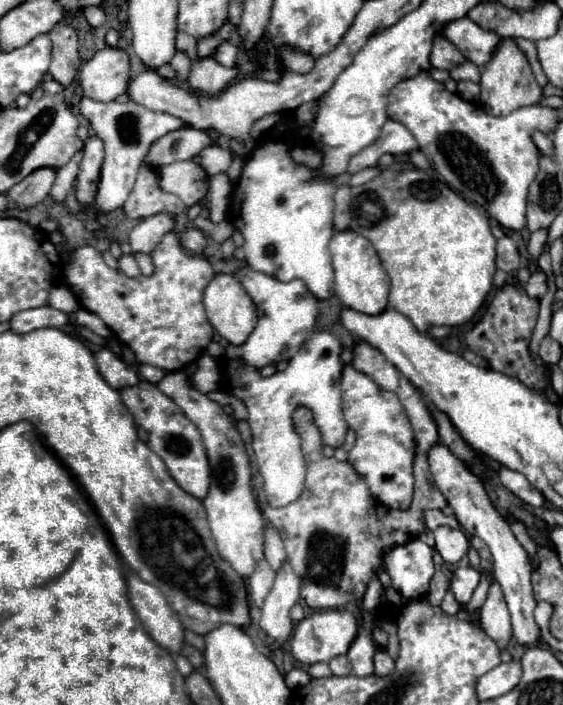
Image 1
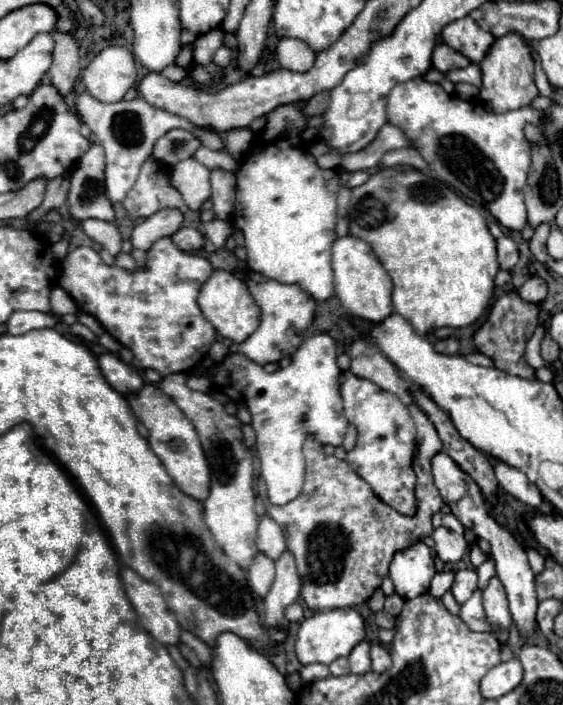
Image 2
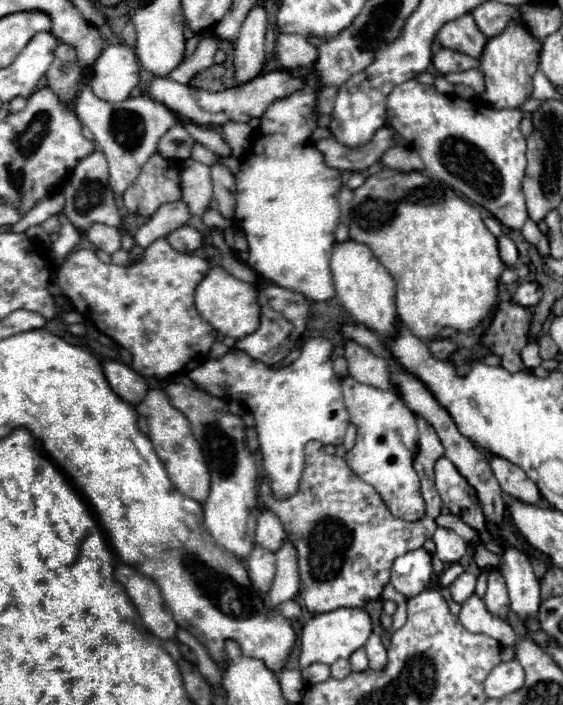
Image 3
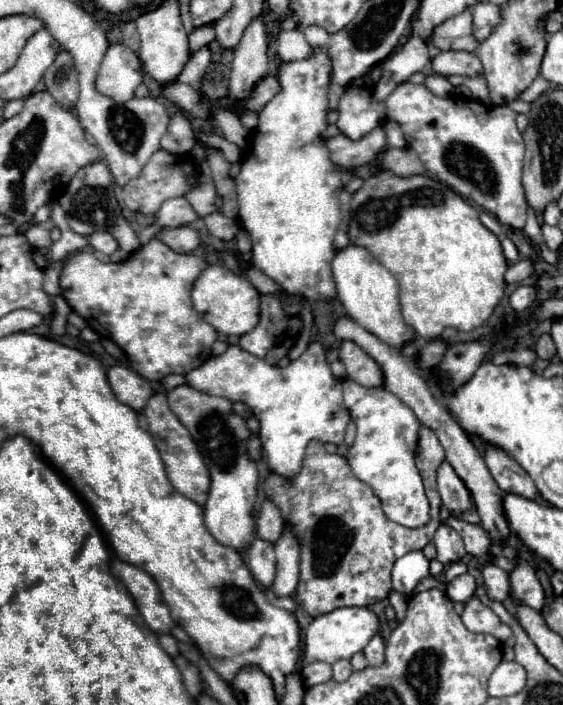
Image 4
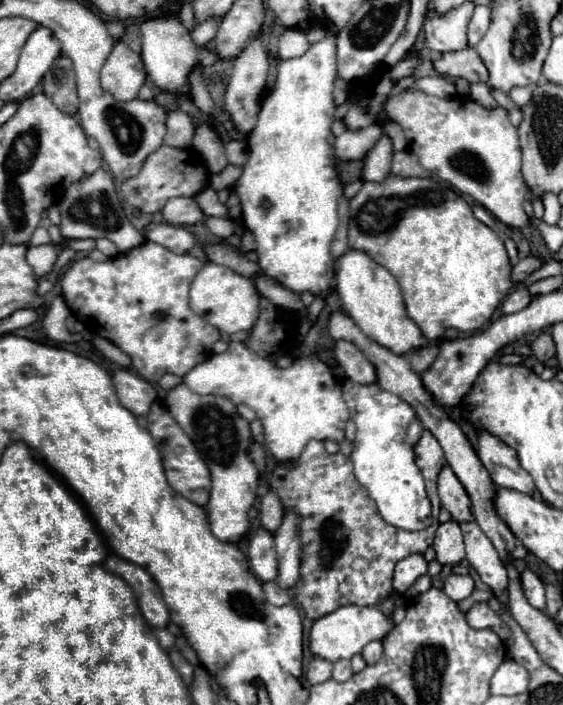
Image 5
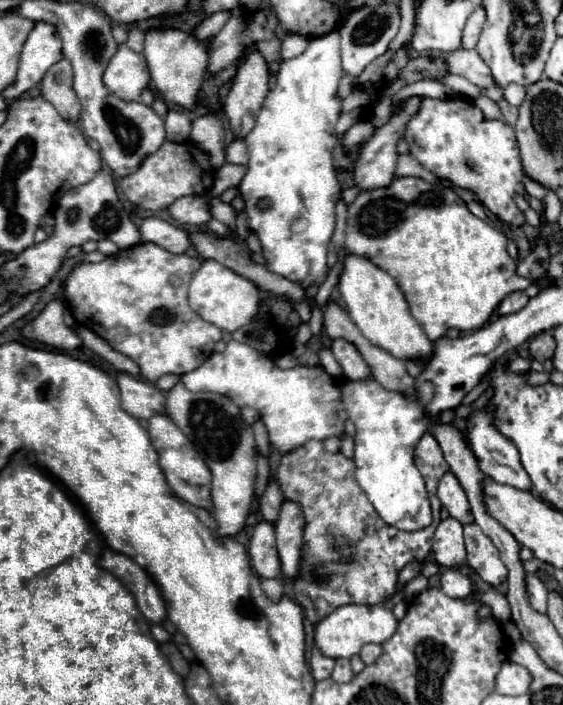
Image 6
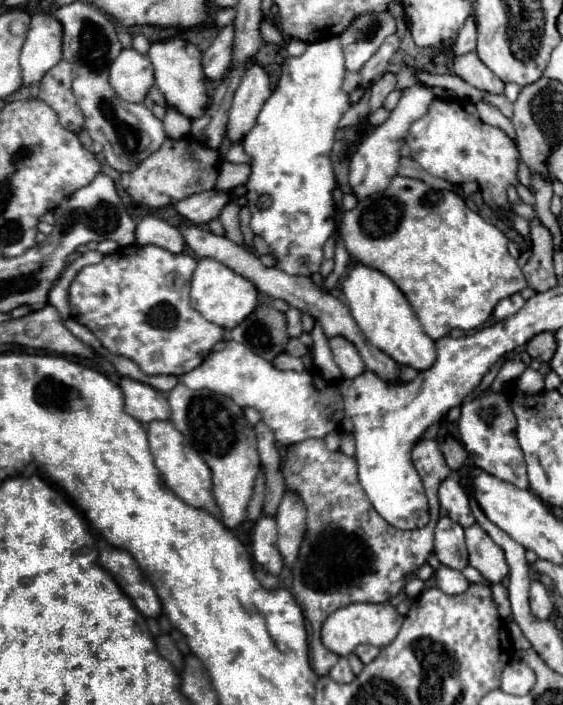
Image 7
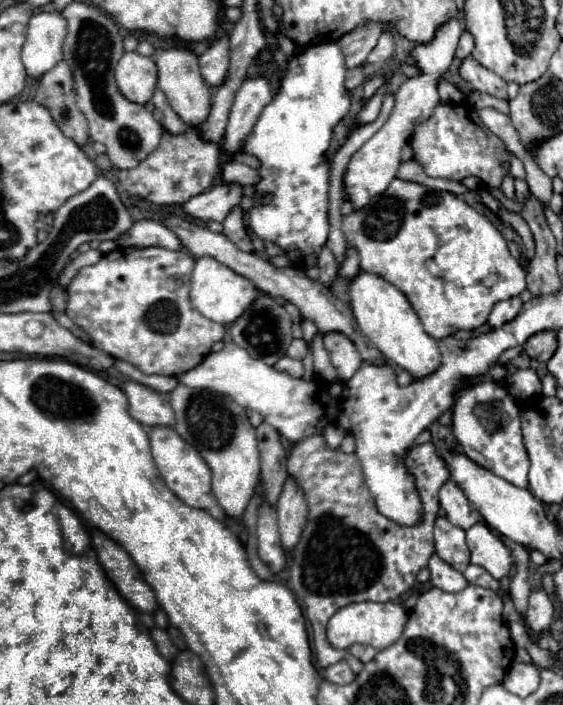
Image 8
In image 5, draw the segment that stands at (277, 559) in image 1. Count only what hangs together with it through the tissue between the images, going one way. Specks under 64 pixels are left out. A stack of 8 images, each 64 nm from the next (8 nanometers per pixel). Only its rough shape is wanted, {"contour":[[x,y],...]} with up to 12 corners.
{"contour":[[274,492],[260,500],[260,524],[276,532],[284,506]]}

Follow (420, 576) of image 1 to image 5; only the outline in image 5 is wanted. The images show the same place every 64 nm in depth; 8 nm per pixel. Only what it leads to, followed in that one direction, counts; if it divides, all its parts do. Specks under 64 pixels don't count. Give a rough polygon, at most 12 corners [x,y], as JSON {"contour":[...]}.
{"contour":[[412,554],[396,564],[394,590],[404,594],[426,574],[428,562]]}

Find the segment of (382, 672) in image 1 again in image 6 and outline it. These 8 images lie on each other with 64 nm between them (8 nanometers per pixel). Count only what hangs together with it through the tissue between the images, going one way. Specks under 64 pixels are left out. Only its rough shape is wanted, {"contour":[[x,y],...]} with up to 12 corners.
{"contour":[[364,644],[360,658],[364,664],[374,664],[382,652],[378,644]]}

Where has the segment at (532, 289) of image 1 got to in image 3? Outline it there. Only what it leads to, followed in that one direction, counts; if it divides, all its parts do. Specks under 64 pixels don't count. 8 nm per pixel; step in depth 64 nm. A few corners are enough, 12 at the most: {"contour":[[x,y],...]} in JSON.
{"contour":[[530,282],[516,288],[512,300],[524,308],[536,306],[542,290]]}

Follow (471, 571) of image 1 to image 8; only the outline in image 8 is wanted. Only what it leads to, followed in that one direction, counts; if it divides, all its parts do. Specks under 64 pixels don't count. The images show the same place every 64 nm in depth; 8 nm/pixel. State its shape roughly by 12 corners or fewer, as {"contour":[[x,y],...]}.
{"contour":[[430,558],[430,582],[444,592],[460,592],[468,586],[462,572]]}

